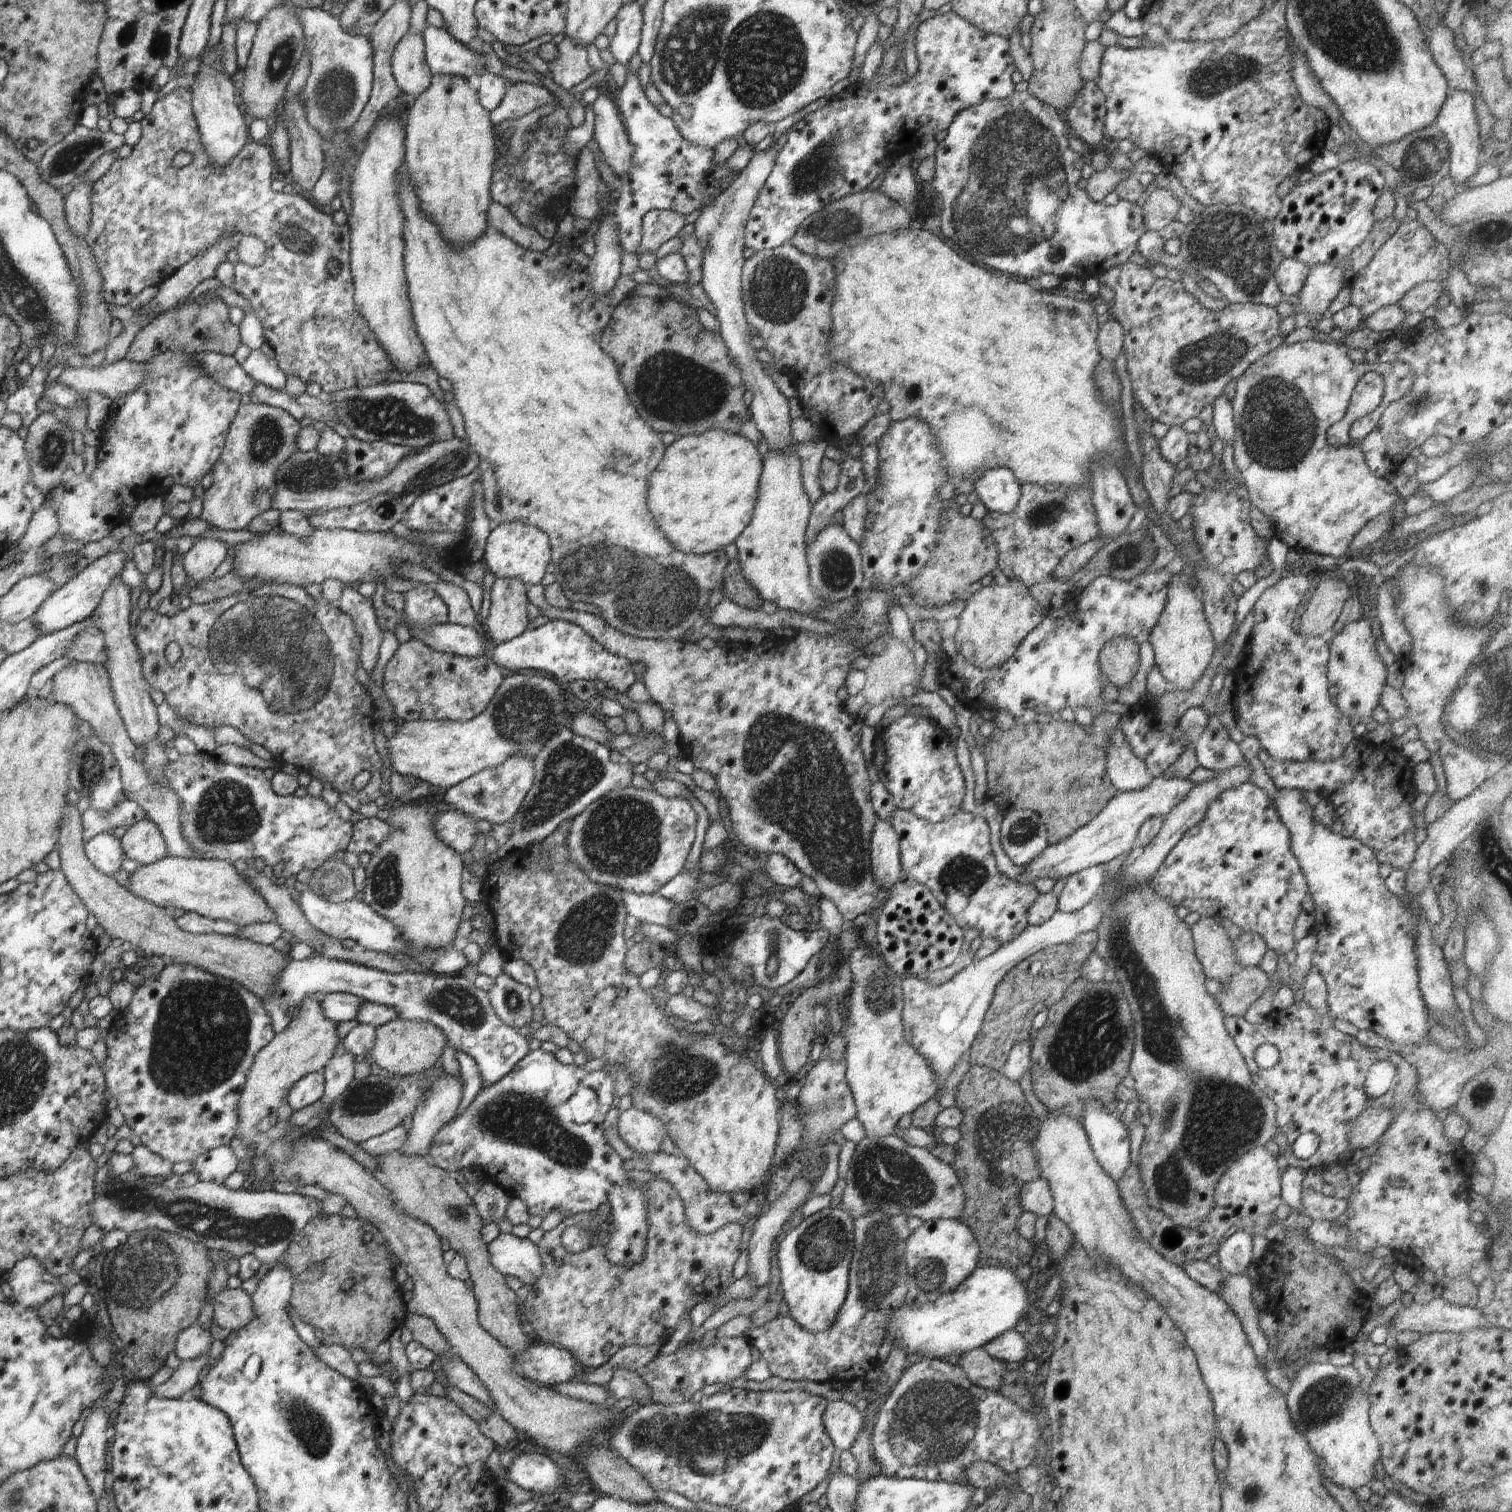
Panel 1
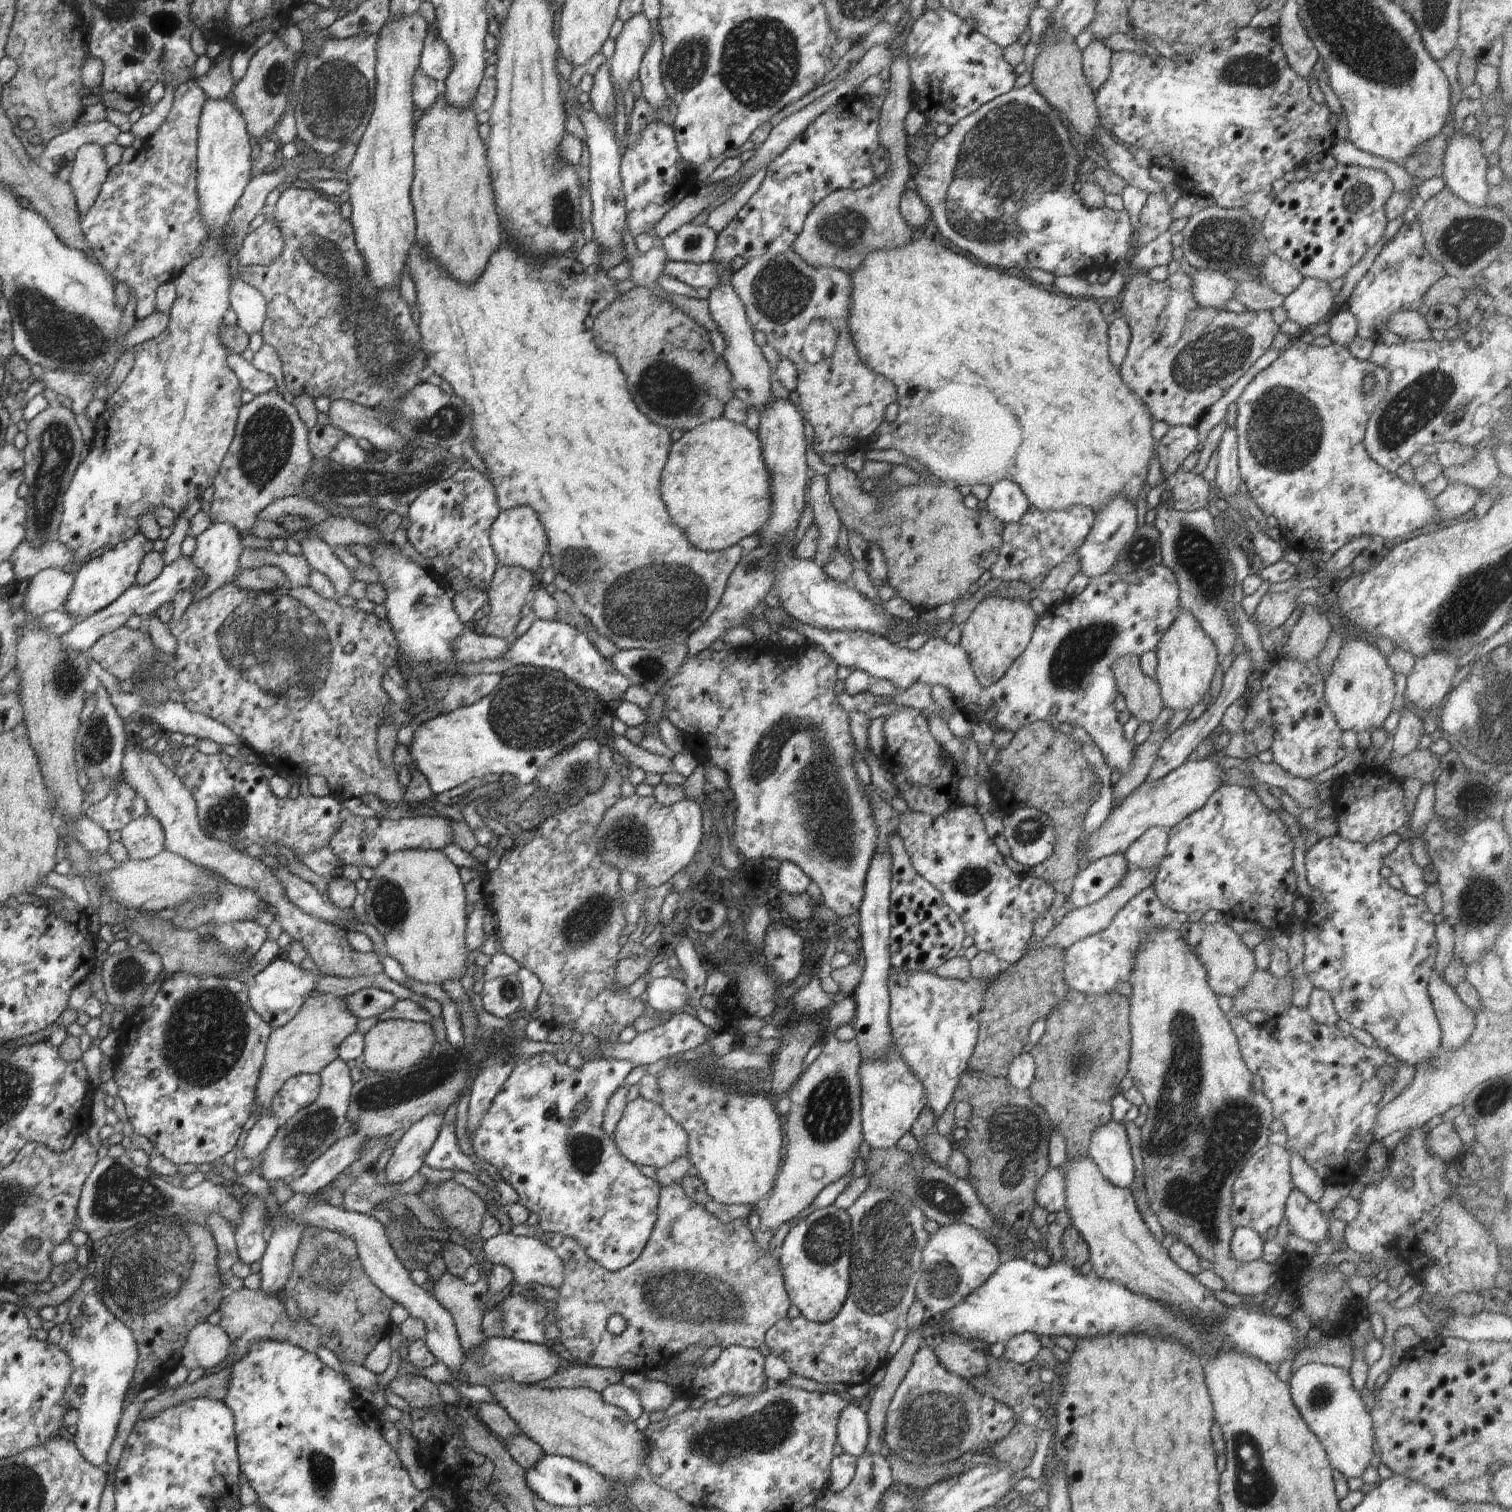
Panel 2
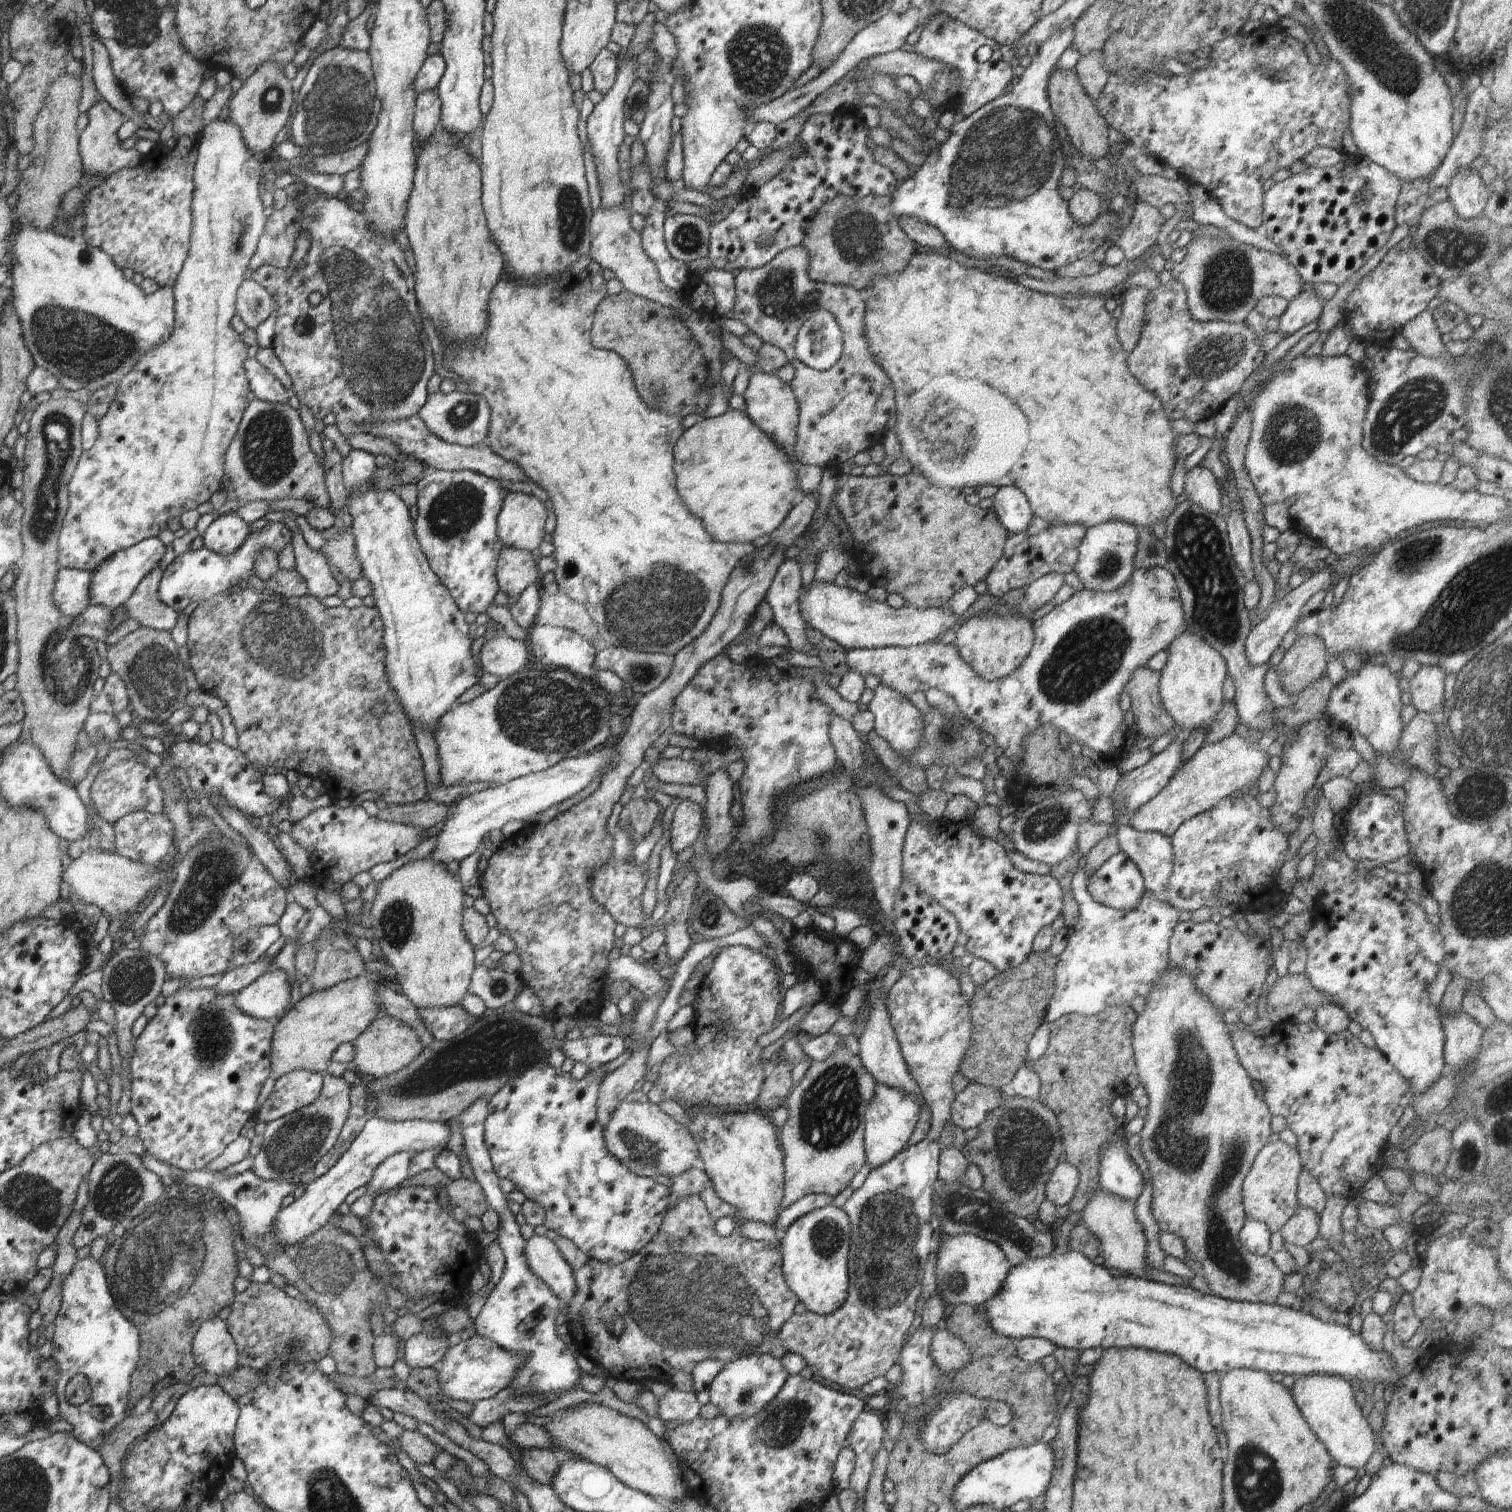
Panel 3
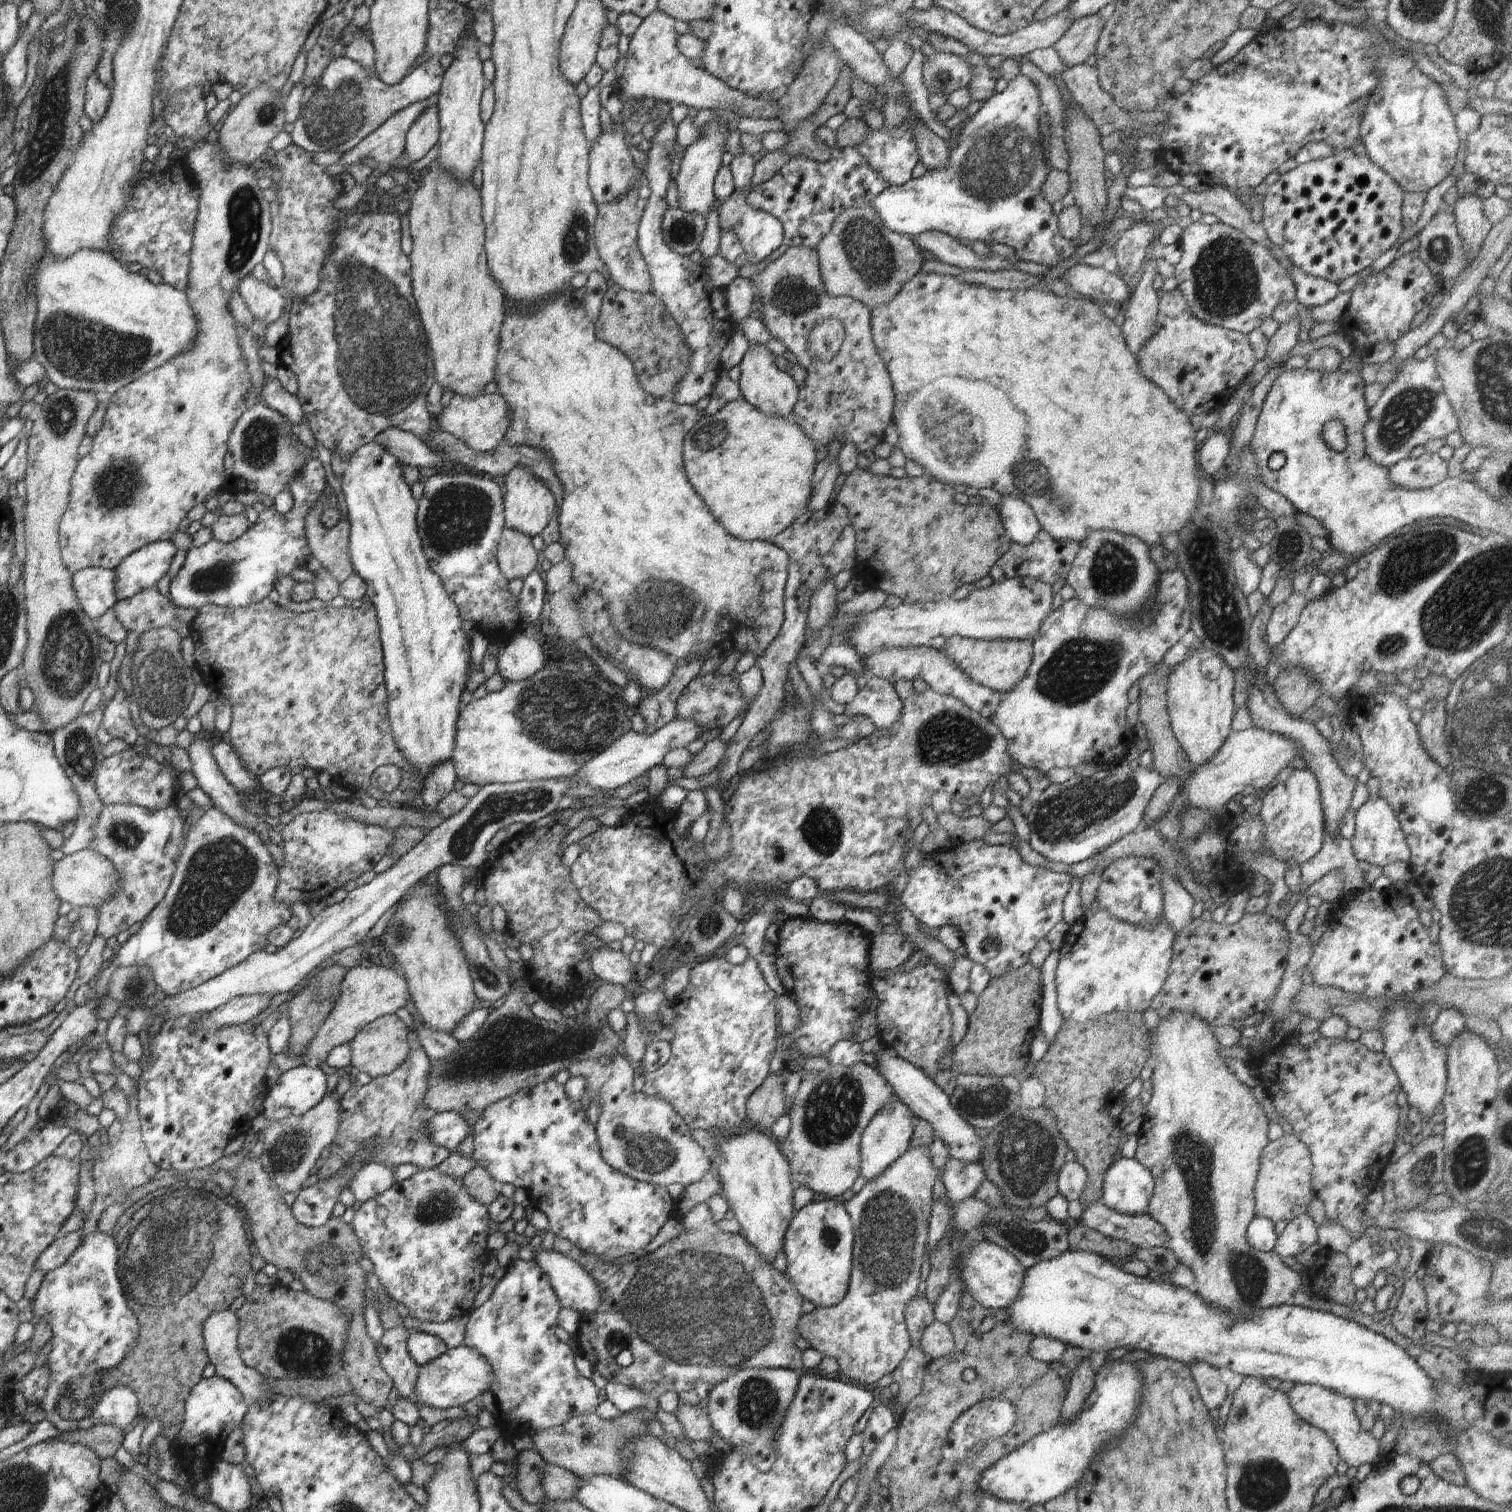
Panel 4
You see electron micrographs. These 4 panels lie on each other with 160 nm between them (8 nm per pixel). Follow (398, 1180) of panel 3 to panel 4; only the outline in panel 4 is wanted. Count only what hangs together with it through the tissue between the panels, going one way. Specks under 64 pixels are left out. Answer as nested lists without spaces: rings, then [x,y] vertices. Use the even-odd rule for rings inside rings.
[[[368,1163],[350,1178],[348,1188],[356,1200],[367,1202],[395,1184],[394,1168],[396,1167],[386,1166],[386,1164]]]

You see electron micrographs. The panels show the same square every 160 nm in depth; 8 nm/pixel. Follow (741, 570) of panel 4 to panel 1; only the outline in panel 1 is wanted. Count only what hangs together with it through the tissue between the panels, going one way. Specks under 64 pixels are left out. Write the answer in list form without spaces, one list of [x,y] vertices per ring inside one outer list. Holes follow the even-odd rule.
[[[403,165],[400,168],[400,206],[404,212],[404,232],[402,232],[404,246],[406,246],[404,269],[413,322],[429,364],[440,377],[449,380],[452,384],[454,404],[460,410],[466,424],[468,434],[466,442],[472,446],[479,457],[478,472],[484,485],[484,514],[490,519],[491,529],[512,520],[520,520],[524,524],[540,528],[549,537],[551,561],[556,565],[553,574],[566,598],[569,601],[581,601],[599,608],[602,620],[610,628],[638,639],[680,639],[692,627],[702,623],[712,592],[720,590],[724,594],[724,570],[728,566],[729,559],[724,549],[701,555],[682,552],[668,540],[668,536],[664,536],[664,532],[658,528],[656,520],[652,518],[652,512],[648,510],[648,478],[650,478],[648,474],[652,475],[652,472],[658,468],[664,458],[666,446],[662,436],[641,420],[636,408],[628,400],[623,382],[620,381],[619,366],[600,348],[600,336],[610,322],[612,312],[622,300],[634,294],[637,283],[631,277],[620,274],[616,278],[616,286],[606,296],[596,296],[596,292],[592,292],[586,268],[567,255],[559,253],[558,256],[550,258],[545,252],[524,249],[491,227],[484,232],[484,236],[476,240],[476,244],[472,242],[464,248],[452,248],[452,244],[444,240],[436,224],[432,224],[428,216],[420,212],[420,202],[416,198],[418,198],[416,188],[412,186],[410,176]]]

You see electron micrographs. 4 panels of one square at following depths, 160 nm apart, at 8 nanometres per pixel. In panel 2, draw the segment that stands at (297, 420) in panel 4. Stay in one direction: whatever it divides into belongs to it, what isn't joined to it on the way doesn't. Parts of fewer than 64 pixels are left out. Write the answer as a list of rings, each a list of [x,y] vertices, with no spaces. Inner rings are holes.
[[[232,353],[228,356],[228,368],[232,368],[232,372],[238,376],[242,389],[254,396],[266,395],[277,386],[274,376],[257,370],[252,362],[242,358],[240,354]]]

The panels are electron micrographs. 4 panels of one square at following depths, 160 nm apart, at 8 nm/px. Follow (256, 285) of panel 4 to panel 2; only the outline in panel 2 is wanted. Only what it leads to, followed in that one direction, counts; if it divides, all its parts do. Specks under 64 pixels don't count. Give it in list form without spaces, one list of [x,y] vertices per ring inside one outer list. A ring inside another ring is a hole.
[[[232,279],[230,284],[230,307],[238,317],[238,325],[246,334],[261,333],[267,318],[266,298],[254,286]]]

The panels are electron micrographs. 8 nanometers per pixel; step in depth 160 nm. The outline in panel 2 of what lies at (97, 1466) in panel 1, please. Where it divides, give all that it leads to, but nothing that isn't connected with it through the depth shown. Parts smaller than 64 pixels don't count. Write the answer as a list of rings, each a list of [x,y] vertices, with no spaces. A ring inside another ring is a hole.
[[[89,1271],[80,1288],[69,1298],[68,1318],[61,1324],[57,1346],[68,1354],[72,1376],[64,1392],[69,1409],[78,1410],[76,1448],[95,1466],[104,1466],[124,1412],[126,1392],[132,1384],[138,1364],[138,1346],[132,1330],[116,1319],[98,1298],[95,1277]]]

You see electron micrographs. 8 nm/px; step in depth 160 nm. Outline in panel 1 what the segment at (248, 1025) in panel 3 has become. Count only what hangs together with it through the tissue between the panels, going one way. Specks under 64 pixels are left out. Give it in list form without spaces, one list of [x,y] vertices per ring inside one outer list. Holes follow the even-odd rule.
[[[172,964],[165,966],[156,978],[150,980],[144,979],[140,986],[136,988],[128,1008],[122,1012],[124,1016],[124,1024],[120,1028],[120,1020],[116,1022],[118,1028],[112,1030],[110,1036],[106,1039],[106,1049],[108,1056],[104,1060],[103,1074],[107,1091],[110,1097],[116,1098],[118,1102],[118,1110],[124,1115],[127,1124],[132,1133],[138,1136],[141,1144],[148,1148],[150,1152],[160,1156],[163,1160],[170,1162],[172,1165],[180,1162],[192,1162],[198,1156],[202,1156],[206,1152],[210,1152],[220,1146],[228,1146],[231,1144],[234,1137],[236,1137],[236,1128],[238,1128],[238,1100],[242,1088],[246,1084],[248,1072],[254,1064],[256,1054],[260,1052],[266,1044],[269,1044],[274,1038],[275,1033],[272,1029],[270,1016],[268,1012],[262,1008],[262,1002],[252,992],[249,992],[244,986],[238,982],[214,976],[210,972],[204,972],[196,966],[190,964]]]

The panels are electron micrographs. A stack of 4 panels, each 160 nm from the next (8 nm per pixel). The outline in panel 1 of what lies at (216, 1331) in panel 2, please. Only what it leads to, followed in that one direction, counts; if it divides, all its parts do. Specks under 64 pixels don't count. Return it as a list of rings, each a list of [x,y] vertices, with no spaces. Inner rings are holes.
[[[192,1326],[177,1336],[174,1352],[180,1361],[194,1360],[198,1356],[209,1356],[212,1342],[208,1327]]]

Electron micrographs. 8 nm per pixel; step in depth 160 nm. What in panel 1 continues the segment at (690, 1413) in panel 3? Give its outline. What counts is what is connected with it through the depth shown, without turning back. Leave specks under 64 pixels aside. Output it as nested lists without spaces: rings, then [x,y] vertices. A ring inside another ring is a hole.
[[[614,1370],[614,1376],[608,1382],[608,1390],[617,1400],[632,1398],[635,1406],[646,1404],[652,1396],[641,1374],[630,1370]]]

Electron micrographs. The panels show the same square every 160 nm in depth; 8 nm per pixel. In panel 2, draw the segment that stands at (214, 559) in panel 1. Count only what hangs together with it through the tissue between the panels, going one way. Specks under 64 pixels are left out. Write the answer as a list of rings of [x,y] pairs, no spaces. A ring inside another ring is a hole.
[[[228,522],[226,523],[213,523],[210,527],[197,537],[196,552],[192,554],[192,562],[205,573],[207,580],[201,590],[194,593],[192,596],[192,602],[198,602],[198,600],[204,600],[208,598],[210,594],[216,592],[216,590],[222,588],[227,584],[232,584],[234,578],[238,580],[238,572],[242,570],[240,568],[239,559],[244,551],[242,546],[241,533]]]

